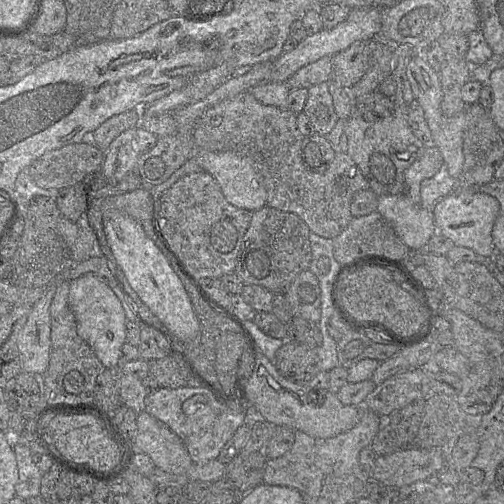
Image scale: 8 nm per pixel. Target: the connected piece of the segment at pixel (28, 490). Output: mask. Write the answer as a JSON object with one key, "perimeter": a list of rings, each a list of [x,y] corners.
{"perimeter":[[[15,443],[13,449],[18,468],[16,496],[26,500],[39,495],[43,473],[34,463],[32,451],[22,443]]]}

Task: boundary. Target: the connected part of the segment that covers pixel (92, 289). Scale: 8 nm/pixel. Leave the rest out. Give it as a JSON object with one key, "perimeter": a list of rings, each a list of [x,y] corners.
{"perimeter":[[[92,273],[70,282],[68,302],[75,316],[78,335],[91,347],[104,366],[103,369],[120,371],[121,348],[126,342],[127,318],[118,297]]]}

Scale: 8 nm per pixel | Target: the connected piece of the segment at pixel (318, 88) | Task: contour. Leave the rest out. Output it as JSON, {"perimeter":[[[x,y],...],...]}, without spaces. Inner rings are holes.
{"perimeter":[[[327,82],[308,88],[303,112],[310,120],[315,134],[327,136],[338,121]]]}

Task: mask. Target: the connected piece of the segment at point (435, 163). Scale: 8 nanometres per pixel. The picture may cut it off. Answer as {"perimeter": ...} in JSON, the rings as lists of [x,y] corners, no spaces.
{"perimeter":[[[436,147],[426,148],[404,172],[403,193],[415,204],[421,203],[421,182],[434,176],[443,166],[443,156]]]}

